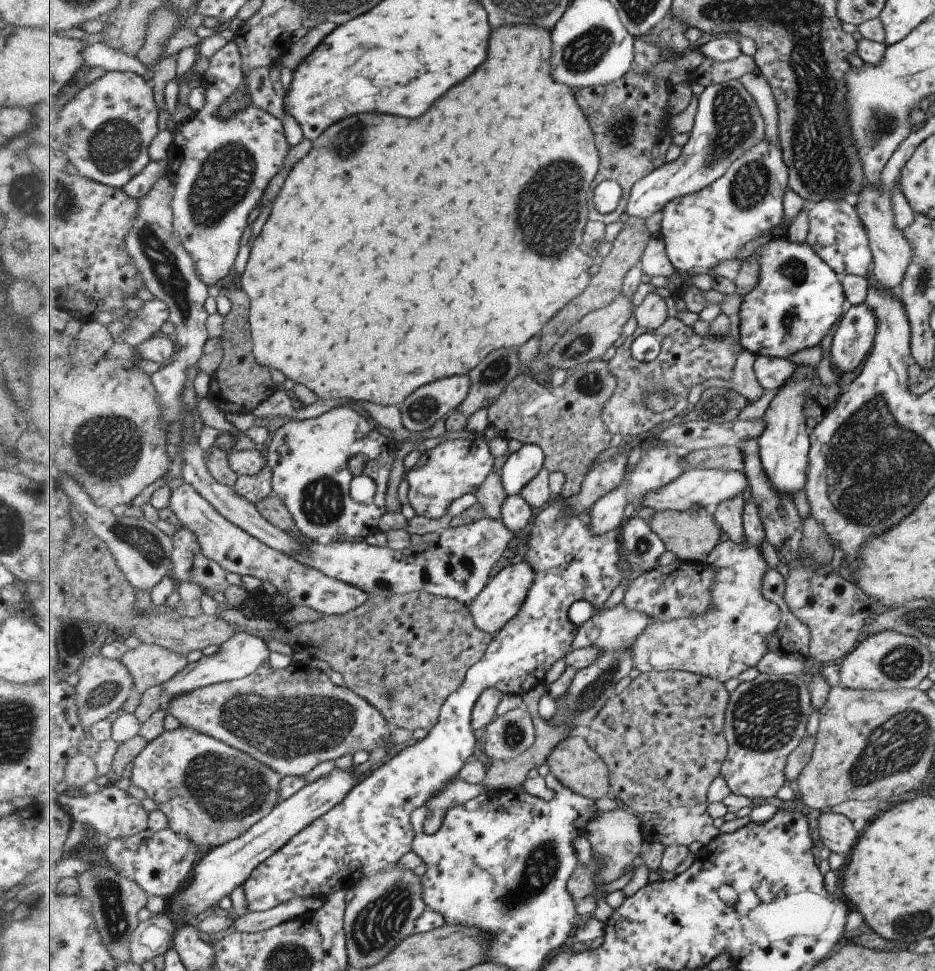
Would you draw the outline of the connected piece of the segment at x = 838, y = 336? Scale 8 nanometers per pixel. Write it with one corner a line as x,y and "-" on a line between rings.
867,304
851,305
833,334
829,359
837,375
855,370
874,342
877,320

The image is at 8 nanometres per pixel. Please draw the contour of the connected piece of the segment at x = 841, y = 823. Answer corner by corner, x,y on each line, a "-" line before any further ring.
827,809
827,813
821,813
817,818
817,832
827,850
846,858
851,847
859,840
861,831
855,830
855,822
851,822
851,818

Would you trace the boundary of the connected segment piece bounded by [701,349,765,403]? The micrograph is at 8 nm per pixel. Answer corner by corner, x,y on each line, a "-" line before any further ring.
746,349
737,355
737,363
733,368
733,378
725,379
708,379
701,385
707,388
729,388
737,390
739,394
745,396
749,402
755,402
765,394
765,388
759,383
755,373
755,362
757,355
748,352

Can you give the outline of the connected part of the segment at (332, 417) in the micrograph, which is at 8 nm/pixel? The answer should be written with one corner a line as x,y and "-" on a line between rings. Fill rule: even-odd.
335,408
316,418
289,420
273,435
265,454
272,470
274,493
283,500
283,504
293,514
299,532
310,540
321,542
332,538
337,541
339,536
365,539
369,534
379,532
379,520
387,511
385,510
387,488
397,449
398,442
379,432
379,428
375,428
375,424
363,414
355,412
353,408
-
357,456
363,458
364,462
363,472
360,475
355,474
354,470
349,470
349,459
-
367,479
374,481
377,491
372,495
362,496
358,493
357,486

